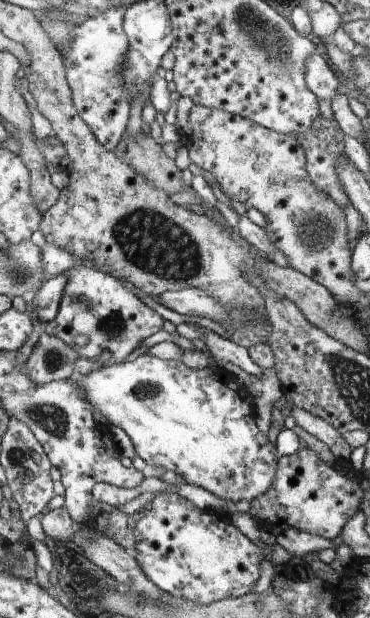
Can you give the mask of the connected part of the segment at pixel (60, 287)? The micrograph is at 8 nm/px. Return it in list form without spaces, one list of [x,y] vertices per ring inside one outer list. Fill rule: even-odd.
[[[65,273],[57,278],[47,280],[36,292],[32,303],[28,305],[28,313],[31,316],[38,316],[42,323],[54,320],[58,315],[66,282],[68,282],[68,276]]]

